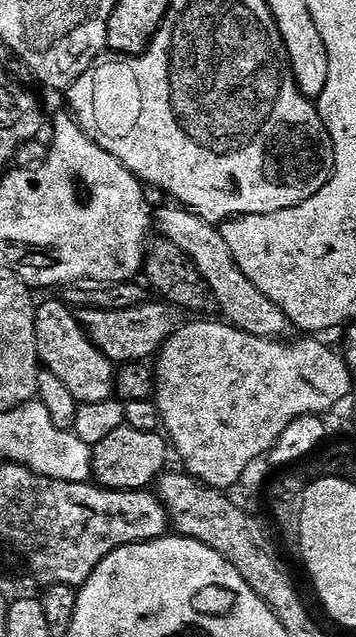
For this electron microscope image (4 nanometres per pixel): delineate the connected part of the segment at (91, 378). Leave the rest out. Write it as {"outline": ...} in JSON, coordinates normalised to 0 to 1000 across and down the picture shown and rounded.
{"outline":[[[177,471],[112,473],[101,482],[101,543],[115,575],[163,589],[225,634],[317,628],[326,615],[320,568],[264,540],[225,510],[222,496]]]}

